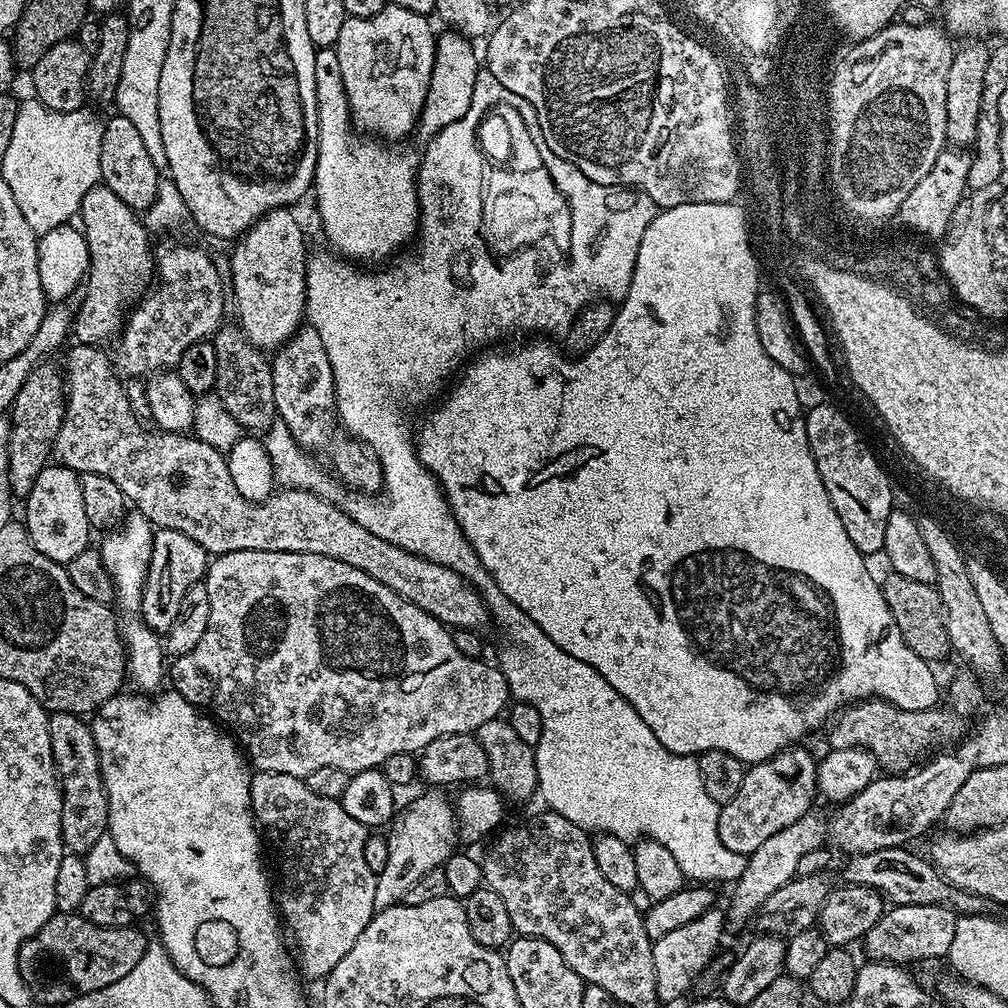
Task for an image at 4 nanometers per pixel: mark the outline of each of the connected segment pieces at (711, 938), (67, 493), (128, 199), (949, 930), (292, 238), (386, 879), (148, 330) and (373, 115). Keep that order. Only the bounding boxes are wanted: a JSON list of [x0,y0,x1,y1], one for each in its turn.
[[652,907,726,1002],[22,462,90,565],[100,114,162,214],[862,904,958,966],[230,207,310,350],[374,790,458,910],[114,244,226,377],[334,3,438,142]]

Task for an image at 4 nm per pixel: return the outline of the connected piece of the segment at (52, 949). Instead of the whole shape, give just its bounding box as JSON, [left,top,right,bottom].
[18,911,150,1006]

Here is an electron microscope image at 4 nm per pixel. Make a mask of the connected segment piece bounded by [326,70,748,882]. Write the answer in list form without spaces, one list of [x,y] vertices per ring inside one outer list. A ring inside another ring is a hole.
[[[486,70],[476,75],[470,110],[466,110],[458,122],[450,122],[450,126],[441,128],[427,141],[428,149],[423,149],[416,181],[416,193],[420,199],[420,226],[414,244],[416,252],[409,256],[401,255],[393,268],[368,270],[368,300],[360,300],[364,308],[356,308],[356,304],[348,308],[348,300],[340,300],[340,292],[344,292],[344,288],[340,288],[340,268],[334,270],[334,318],[326,325],[326,331],[330,334],[328,353],[330,366],[334,370],[336,410],[340,414],[341,424],[353,436],[372,447],[384,471],[384,483],[379,495],[348,494],[342,500],[342,507],[350,518],[354,518],[354,522],[358,522],[358,526],[366,526],[370,534],[378,534],[378,538],[386,538],[386,542],[402,550],[454,570],[483,596],[491,623],[496,623],[500,631],[498,667],[506,678],[511,699],[527,701],[538,710],[542,720],[541,740],[534,747],[536,783],[539,799],[544,799],[551,811],[569,819],[589,834],[611,834],[629,842],[644,837],[662,842],[662,846],[674,854],[689,881],[735,882],[746,870],[748,857],[734,854],[734,850],[722,846],[722,838],[718,838],[721,805],[716,804],[714,798],[706,794],[706,786],[702,786],[699,759],[666,750],[666,746],[654,738],[654,730],[642,722],[638,710],[634,710],[634,706],[630,706],[630,702],[626,702],[626,698],[622,698],[622,694],[618,694],[618,690],[614,690],[614,686],[610,686],[598,670],[550,642],[544,631],[520,607],[510,602],[506,594],[502,594],[491,574],[480,565],[478,554],[456,521],[444,489],[416,457],[413,429],[404,425],[404,416],[400,413],[400,408],[407,404],[420,404],[431,392],[438,391],[444,383],[447,385],[453,379],[452,371],[456,367],[459,369],[469,359],[468,352],[475,353],[488,346],[483,344],[500,340],[515,328],[563,334],[574,323],[584,305],[597,300],[623,300],[634,278],[642,234],[646,234],[646,226],[654,222],[658,211],[656,203],[645,192],[631,186],[599,184],[586,178],[586,174],[582,174],[578,166],[566,162],[566,158],[551,155],[547,160],[547,169],[557,190],[567,196],[568,206],[572,209],[572,225],[576,227],[576,240],[572,240],[571,270],[562,278],[540,280],[540,276],[536,276],[536,267],[532,265],[532,255],[517,256],[514,260],[508,260],[508,264],[492,264],[492,256],[484,252],[484,244],[480,244],[480,236],[476,236],[483,166],[472,120],[478,116],[479,109],[503,99],[527,113],[529,122],[538,122],[538,114],[526,98],[518,98],[518,94],[506,90],[506,86],[502,86],[502,82]]]

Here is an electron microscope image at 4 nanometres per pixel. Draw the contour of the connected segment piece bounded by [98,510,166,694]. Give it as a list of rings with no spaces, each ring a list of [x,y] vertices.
[[[132,510],[125,515],[119,525],[113,527],[107,533],[104,541],[98,544],[102,554],[102,562],[112,579],[112,591],[114,604],[121,613],[132,612],[132,616],[123,617],[120,624],[120,635],[125,642],[126,672],[137,684],[139,691],[144,694],[152,694],[161,687],[160,679],[166,676],[166,648],[161,637],[154,630],[145,626],[139,615],[140,603],[142,602],[142,590],[146,582],[146,574],[150,566],[150,554],[152,553],[152,534],[154,526],[140,512]]]

